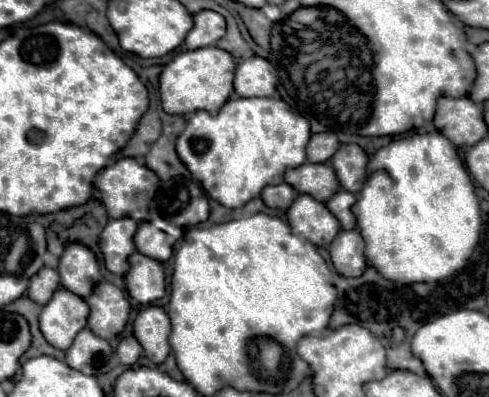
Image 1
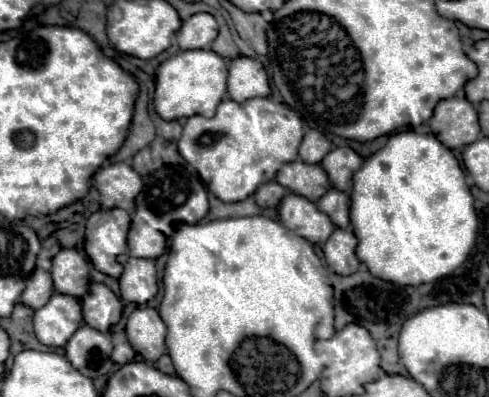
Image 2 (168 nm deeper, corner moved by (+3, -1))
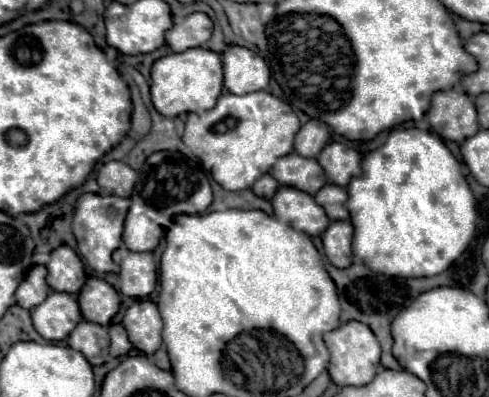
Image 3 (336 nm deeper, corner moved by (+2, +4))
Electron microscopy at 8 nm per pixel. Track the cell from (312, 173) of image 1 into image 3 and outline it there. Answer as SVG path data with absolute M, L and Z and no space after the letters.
M289 153L277 159L275 167L271 167L269 173L281 185L289 185L301 191L313 191L309 195L315 195L315 191L319 191L327 183L327 177L323 175L323 169L319 167L317 159L307 159L299 153Z

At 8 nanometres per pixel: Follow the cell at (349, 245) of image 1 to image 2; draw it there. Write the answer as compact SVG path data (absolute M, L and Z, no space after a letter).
M336 228L328 242L324 244L324 258L328 266L342 276L350 276L358 270L360 262L356 258L356 246L358 240L352 232L352 228Z

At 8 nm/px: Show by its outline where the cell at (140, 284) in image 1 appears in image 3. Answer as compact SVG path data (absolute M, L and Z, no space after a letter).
M119 247L119 251L113 253L115 263L119 263L121 273L121 293L127 297L143 299L147 297L157 283L155 273L155 261L151 253L135 253L127 247Z

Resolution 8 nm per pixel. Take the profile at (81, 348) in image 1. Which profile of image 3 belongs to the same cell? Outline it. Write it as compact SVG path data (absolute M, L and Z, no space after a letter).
M85 319L73 329L67 343L85 355L91 365L103 365L109 361L109 335L105 327L97 323L87 323Z

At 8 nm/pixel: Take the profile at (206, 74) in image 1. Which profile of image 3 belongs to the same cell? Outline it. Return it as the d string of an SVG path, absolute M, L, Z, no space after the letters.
M187 49L183 53L171 53L161 57L151 67L151 99L155 109L165 117L177 117L181 113L203 113L215 107L223 89L223 65L221 57L211 49Z

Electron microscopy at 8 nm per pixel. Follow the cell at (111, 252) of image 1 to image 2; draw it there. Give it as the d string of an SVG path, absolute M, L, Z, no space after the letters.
M120 208L100 210L100 212L96 212L88 218L88 224L86 224L86 254L90 256L96 270L100 270L100 272L104 272L112 278L118 278L122 274L122 266L118 264L116 258L122 252L128 250L126 248L128 228L130 228L130 214L126 210L120 210Z

